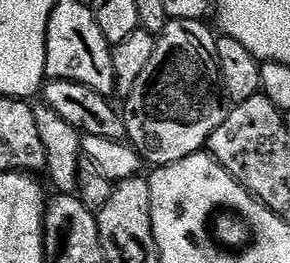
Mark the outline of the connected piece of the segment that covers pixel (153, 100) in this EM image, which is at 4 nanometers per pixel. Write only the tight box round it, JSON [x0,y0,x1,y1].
[122,19,226,168]

